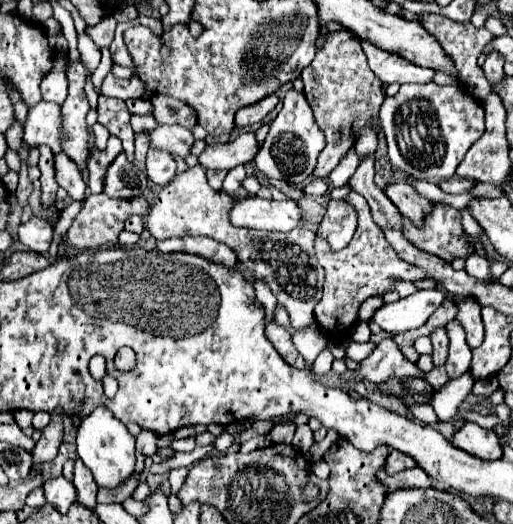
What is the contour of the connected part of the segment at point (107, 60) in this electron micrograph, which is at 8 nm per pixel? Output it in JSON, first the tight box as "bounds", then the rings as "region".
{"bounds":[92,47,113,95],"region":[[[108,47],[102,48],[101,53],[102,53],[101,61],[92,76],[94,89],[98,95],[101,95],[100,89],[101,89],[101,84],[102,84],[103,79],[111,71],[112,66],[113,66],[109,48]]]}

